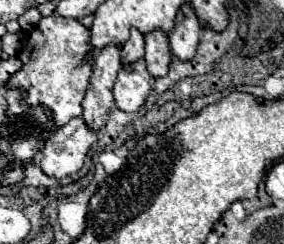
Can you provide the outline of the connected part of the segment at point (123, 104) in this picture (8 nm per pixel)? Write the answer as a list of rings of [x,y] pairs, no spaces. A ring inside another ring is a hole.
[[[144,59],[136,61],[134,65],[126,65],[120,69],[116,85],[114,85],[114,99],[116,107],[124,113],[136,113],[146,103],[152,91],[152,77],[146,69]]]

